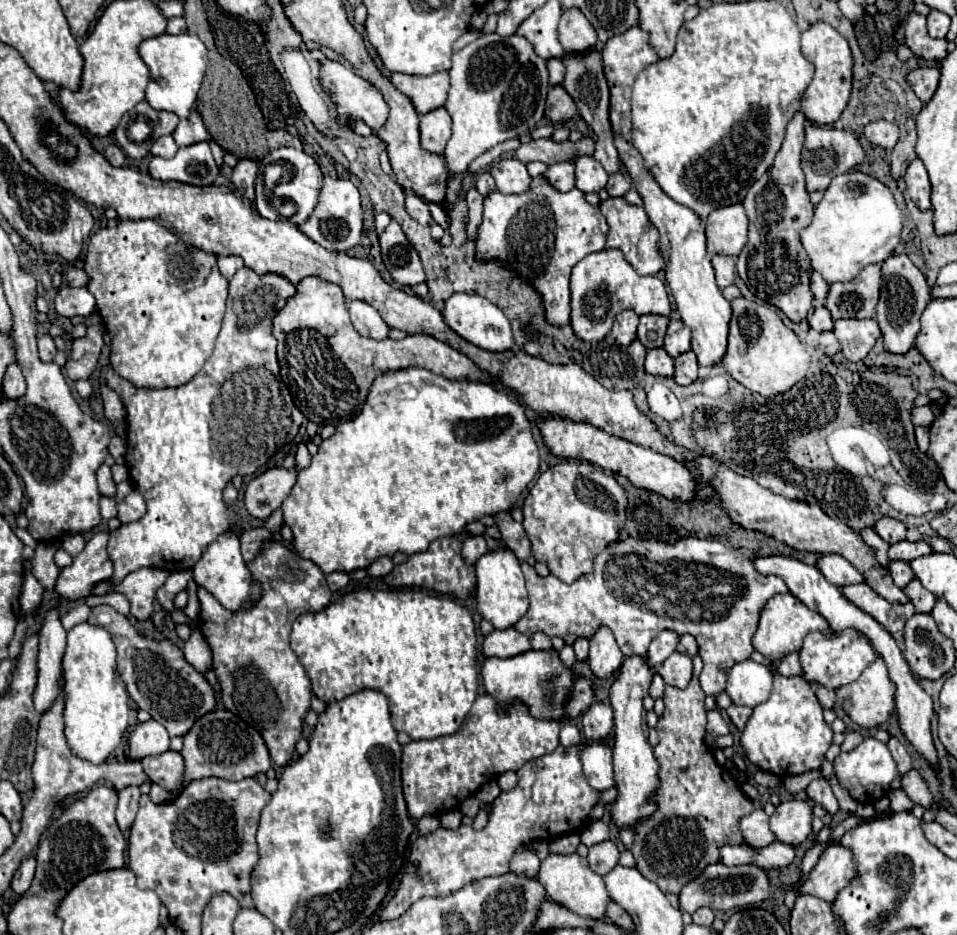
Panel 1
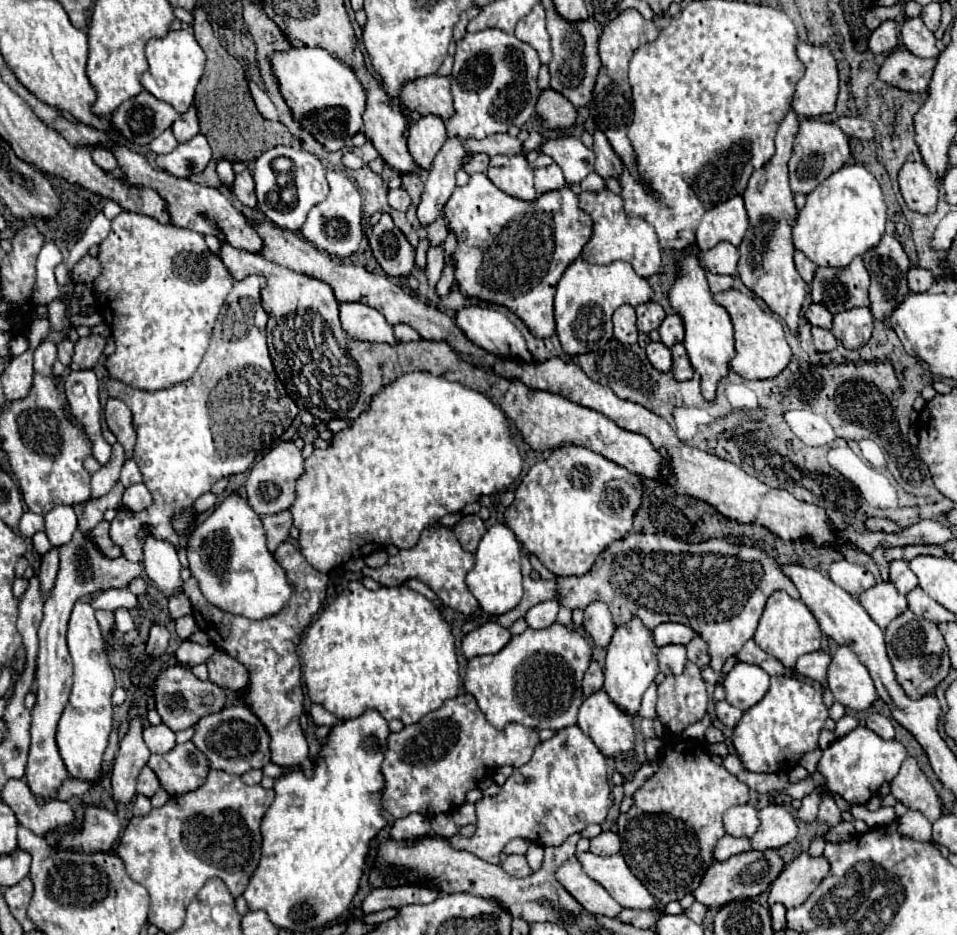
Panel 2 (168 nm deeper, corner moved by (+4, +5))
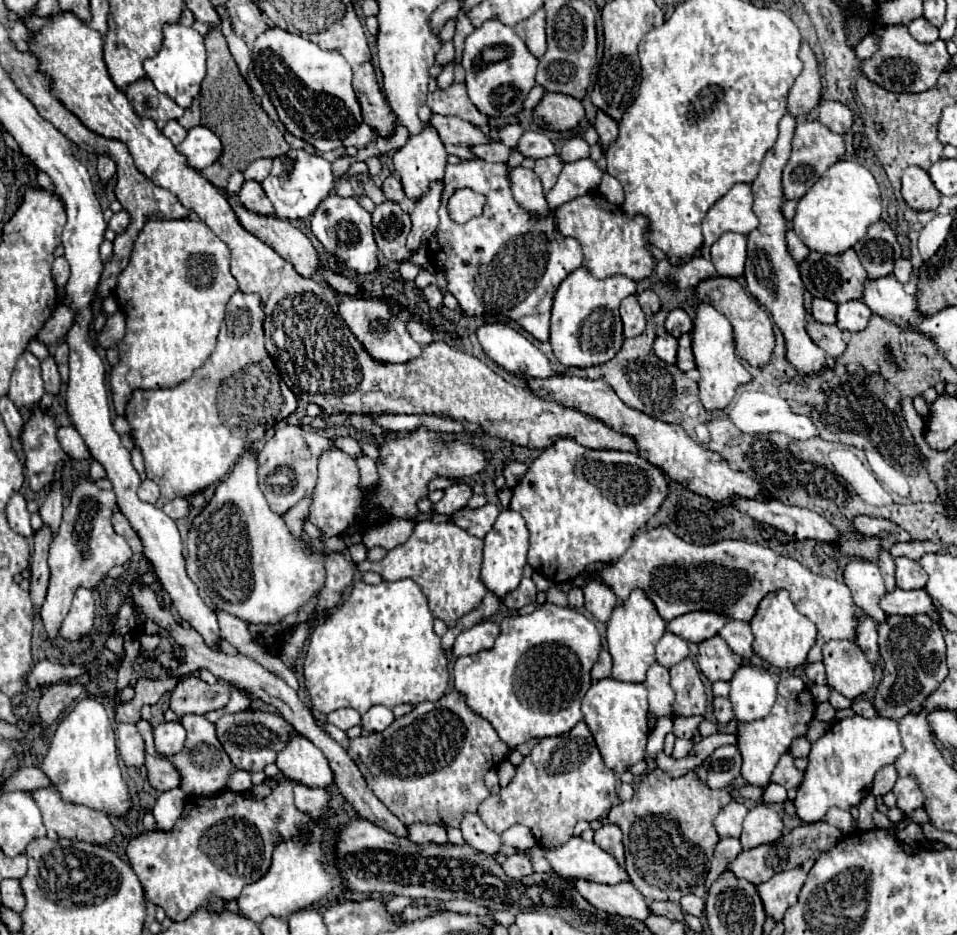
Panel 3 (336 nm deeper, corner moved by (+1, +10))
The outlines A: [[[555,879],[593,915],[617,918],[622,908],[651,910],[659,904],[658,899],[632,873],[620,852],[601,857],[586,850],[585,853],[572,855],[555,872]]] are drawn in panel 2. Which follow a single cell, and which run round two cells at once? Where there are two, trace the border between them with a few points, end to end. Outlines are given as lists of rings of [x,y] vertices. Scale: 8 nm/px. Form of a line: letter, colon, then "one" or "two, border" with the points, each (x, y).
A: two, border (577, 854), (576, 857), (582, 869), (623, 907)

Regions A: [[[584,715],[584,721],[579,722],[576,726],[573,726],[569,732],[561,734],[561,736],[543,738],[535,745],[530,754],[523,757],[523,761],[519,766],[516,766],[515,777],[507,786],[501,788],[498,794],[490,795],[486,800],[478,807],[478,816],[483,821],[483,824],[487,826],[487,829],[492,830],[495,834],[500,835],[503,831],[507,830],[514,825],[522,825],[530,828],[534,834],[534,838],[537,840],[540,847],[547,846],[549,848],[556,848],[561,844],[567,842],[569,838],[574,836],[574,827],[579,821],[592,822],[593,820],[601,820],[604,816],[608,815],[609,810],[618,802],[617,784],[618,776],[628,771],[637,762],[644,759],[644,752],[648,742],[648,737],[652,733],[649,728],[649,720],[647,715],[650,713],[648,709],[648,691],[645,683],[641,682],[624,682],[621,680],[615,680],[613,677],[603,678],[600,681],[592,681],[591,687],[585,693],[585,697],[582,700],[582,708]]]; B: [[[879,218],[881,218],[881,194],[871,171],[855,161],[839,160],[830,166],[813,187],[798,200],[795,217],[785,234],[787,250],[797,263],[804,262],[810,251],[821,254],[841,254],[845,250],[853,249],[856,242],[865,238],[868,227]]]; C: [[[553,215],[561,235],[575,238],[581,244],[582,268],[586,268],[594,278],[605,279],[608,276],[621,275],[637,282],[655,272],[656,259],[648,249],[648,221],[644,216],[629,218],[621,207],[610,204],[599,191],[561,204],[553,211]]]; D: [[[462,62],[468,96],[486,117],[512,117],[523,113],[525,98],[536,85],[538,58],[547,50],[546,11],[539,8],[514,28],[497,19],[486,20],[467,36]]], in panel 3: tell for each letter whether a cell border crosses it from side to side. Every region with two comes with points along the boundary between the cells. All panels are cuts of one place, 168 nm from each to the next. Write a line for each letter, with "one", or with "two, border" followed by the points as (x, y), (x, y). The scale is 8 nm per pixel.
A: two, border (585, 721), (600, 753), (602, 762), (617, 776)
B: two, border (790, 224), (797, 237), (810, 250)
C: one
D: two, border (514, 28), (514, 31), (526, 47), (537, 58)

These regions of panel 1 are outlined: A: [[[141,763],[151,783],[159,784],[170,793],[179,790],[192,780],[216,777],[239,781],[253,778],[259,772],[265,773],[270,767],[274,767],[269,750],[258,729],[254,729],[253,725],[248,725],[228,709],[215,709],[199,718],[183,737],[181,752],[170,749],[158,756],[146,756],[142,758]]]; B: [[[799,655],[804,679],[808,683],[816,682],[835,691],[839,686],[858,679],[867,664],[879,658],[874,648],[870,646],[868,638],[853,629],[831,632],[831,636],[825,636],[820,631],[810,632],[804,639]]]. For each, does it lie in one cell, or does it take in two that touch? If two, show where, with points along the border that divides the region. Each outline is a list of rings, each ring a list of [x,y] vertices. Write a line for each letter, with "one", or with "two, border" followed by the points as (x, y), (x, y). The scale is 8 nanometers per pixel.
A: two, border (180, 752), (179, 754), (184, 762), (182, 776), (184, 784)
B: one

